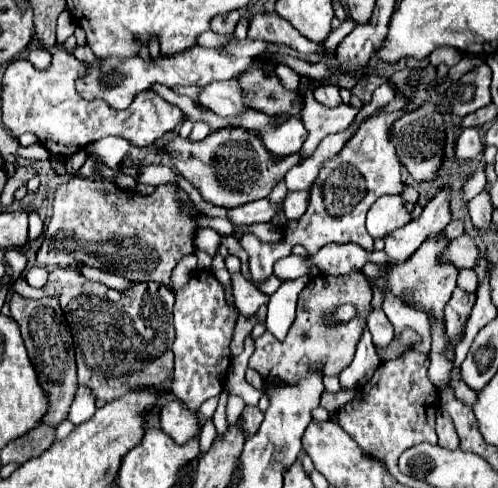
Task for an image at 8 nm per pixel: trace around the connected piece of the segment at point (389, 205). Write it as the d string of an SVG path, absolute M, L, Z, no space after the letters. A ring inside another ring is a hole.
M398 196L380 198L366 216L366 228L372 238L384 238L396 228L402 228L410 220L410 214L404 208L404 200Z

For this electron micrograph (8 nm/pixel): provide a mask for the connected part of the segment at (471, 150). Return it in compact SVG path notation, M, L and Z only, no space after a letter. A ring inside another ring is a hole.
M464 128L458 146L456 146L456 154L460 158L476 158L482 154L482 144L480 144L480 130L478 128Z

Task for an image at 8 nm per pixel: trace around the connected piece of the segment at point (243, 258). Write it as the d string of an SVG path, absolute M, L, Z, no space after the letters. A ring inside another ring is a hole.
M222 238L222 244L228 248L228 252L230 254L236 254L238 258L240 258L240 262L242 262L242 268L240 268L240 272L250 284L254 284L254 280L250 280L249 268L248 268L248 255L244 250L242 250L242 246L240 246L240 242L236 240L236 238Z

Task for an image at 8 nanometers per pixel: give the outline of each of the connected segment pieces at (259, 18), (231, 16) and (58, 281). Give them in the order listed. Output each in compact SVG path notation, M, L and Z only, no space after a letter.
M276 12L256 14L250 20L248 36L254 40L264 40L264 42L272 42L272 44L286 44L306 56L310 56L312 52L318 52L322 48L320 44L314 44L314 42L306 40L302 34L298 34L296 28L290 22L282 20Z
M238 10L228 12L226 16L216 16L212 20L210 30L214 30L216 34L232 34L234 32L234 26L238 24L239 20L240 14Z
M68 266L54 268L42 288L28 286L24 278L18 278L12 288L24 298L58 296L74 338L78 382L94 390L98 408L128 390L166 384L172 376L174 294L166 286L134 282L130 290L120 294L120 290L86 280L74 266Z

